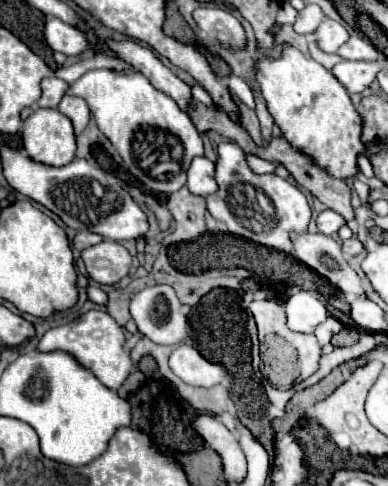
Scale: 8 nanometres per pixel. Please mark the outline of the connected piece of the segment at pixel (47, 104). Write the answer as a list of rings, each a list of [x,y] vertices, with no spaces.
[[[49,76],[41,82],[41,88],[43,88],[43,94],[37,102],[37,106],[41,108],[57,108],[61,98],[65,96],[65,88],[67,88],[67,82],[61,80],[61,78],[55,78],[55,76]]]

